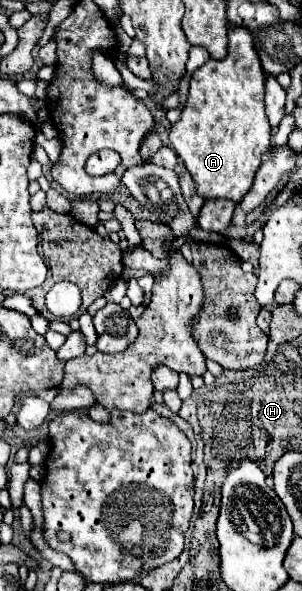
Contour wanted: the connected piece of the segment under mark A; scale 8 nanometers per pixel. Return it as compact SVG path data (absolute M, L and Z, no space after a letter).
M229 26L229 50L223 60L207 60L191 76L185 110L171 126L169 140L203 198L241 202L253 184L263 154L271 146L271 126L263 108L265 72L247 28Z

